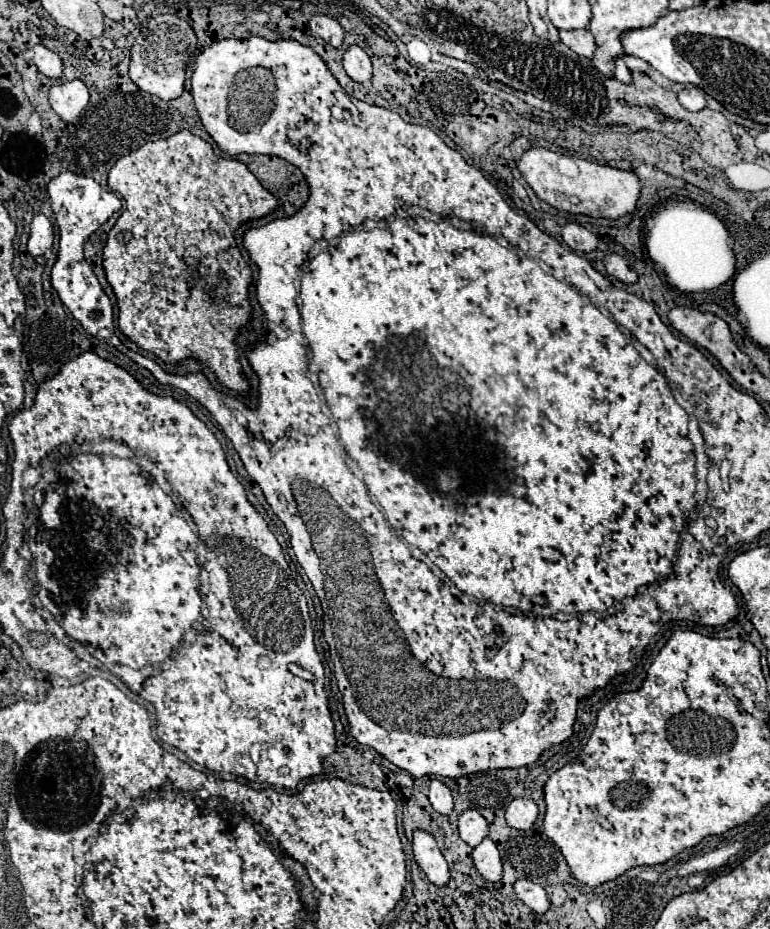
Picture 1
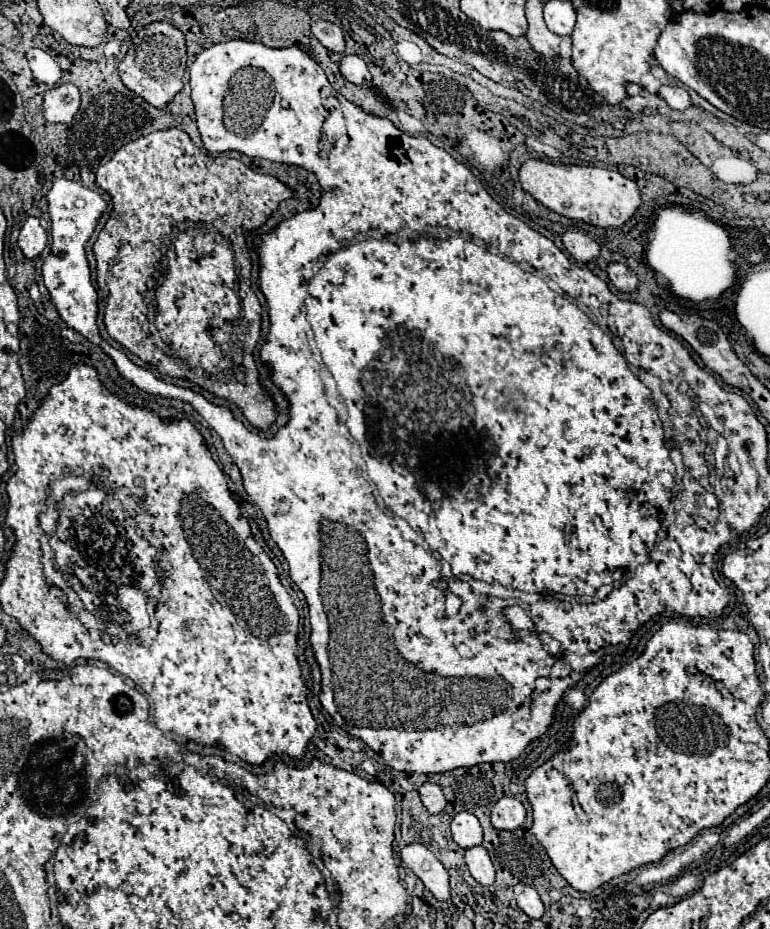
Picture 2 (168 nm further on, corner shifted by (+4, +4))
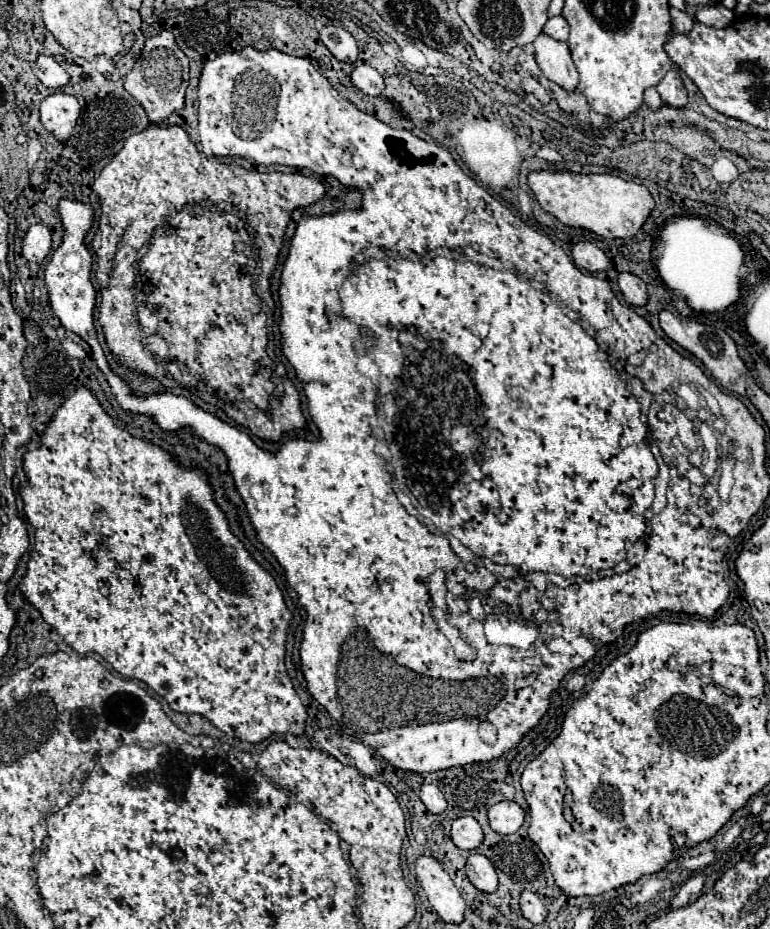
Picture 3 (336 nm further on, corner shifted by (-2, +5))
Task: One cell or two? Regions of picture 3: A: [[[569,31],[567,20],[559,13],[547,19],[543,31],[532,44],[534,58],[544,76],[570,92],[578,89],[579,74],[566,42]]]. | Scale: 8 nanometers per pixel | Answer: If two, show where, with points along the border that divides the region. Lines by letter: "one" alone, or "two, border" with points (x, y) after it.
A: two, border (541, 31), (548, 33), (556, 40), (565, 41)

